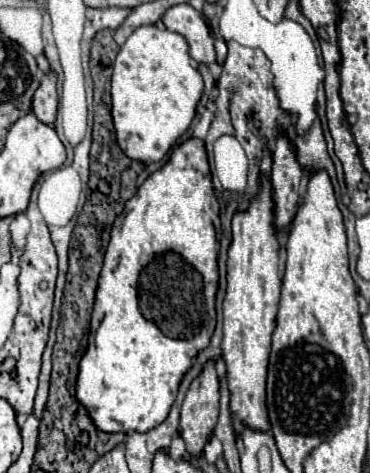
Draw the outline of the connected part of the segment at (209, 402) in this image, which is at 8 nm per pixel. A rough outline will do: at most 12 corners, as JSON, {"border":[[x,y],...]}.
{"border":[[215,361],[189,385],[181,437],[197,457],[219,415]]}

